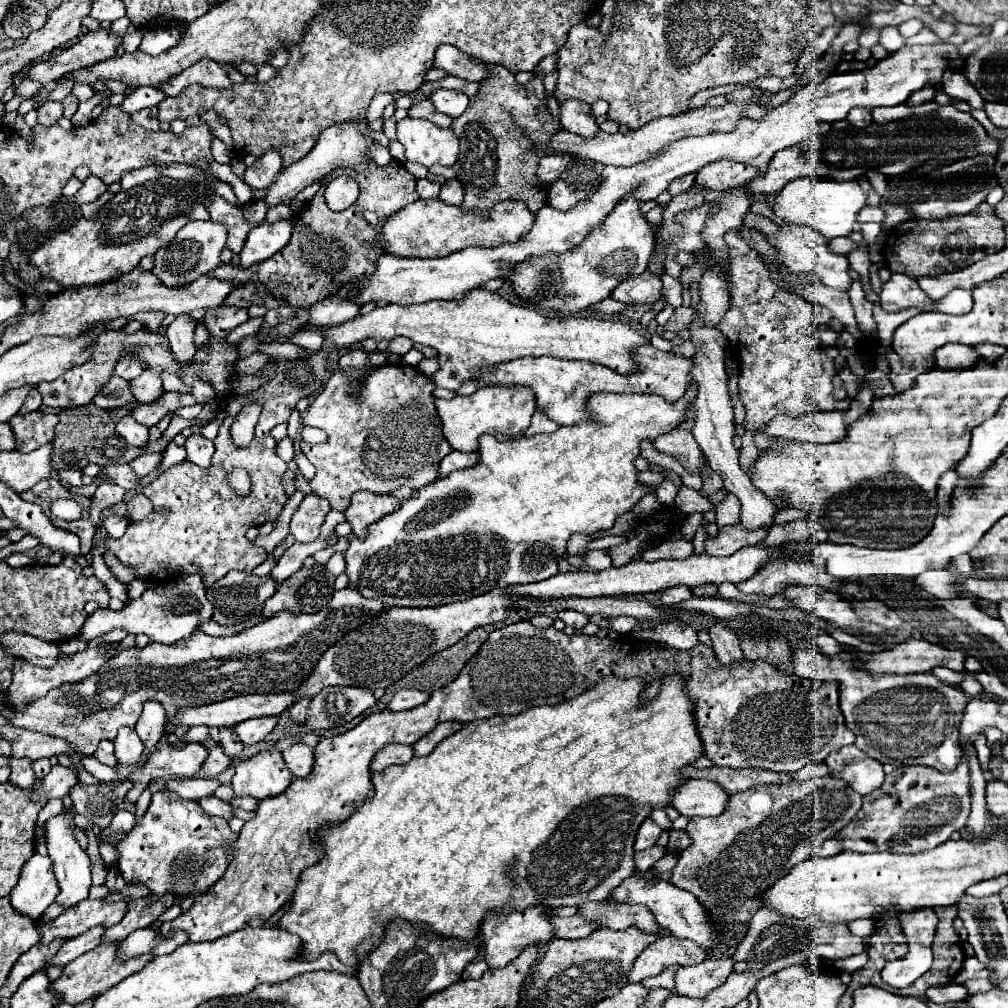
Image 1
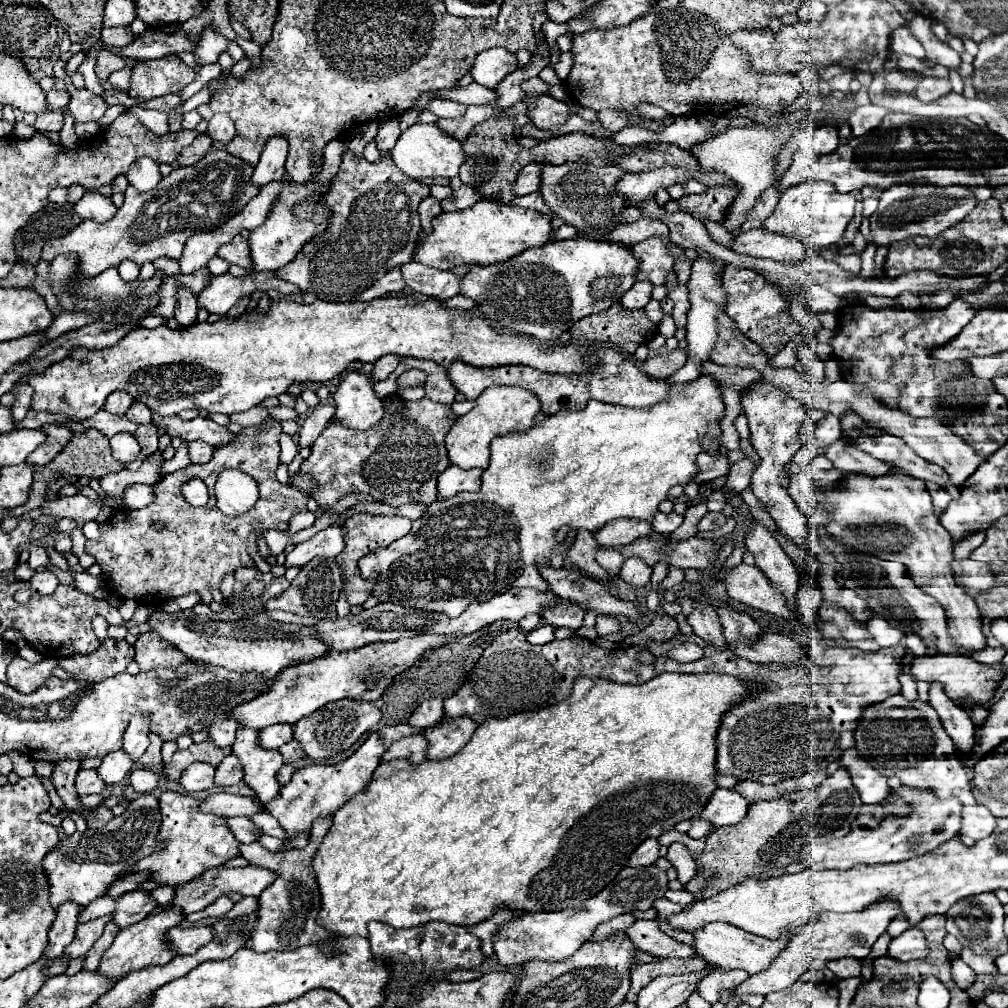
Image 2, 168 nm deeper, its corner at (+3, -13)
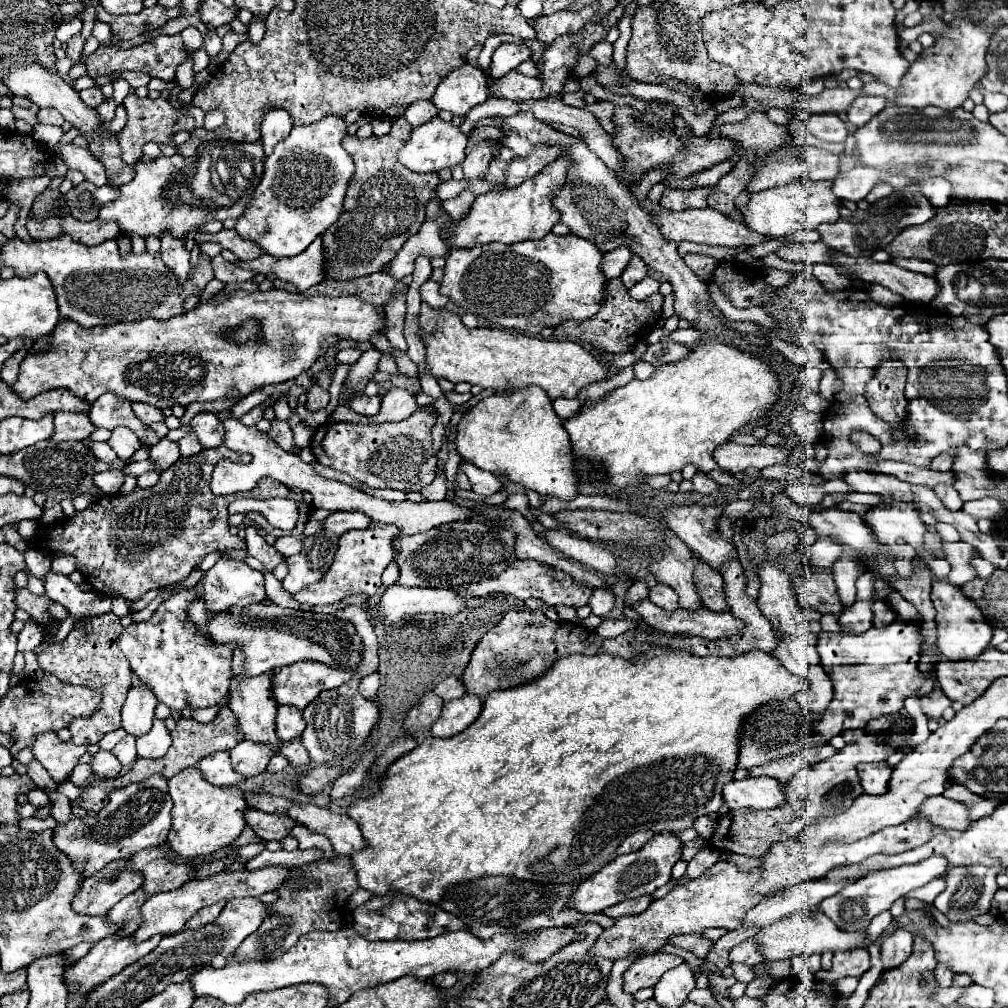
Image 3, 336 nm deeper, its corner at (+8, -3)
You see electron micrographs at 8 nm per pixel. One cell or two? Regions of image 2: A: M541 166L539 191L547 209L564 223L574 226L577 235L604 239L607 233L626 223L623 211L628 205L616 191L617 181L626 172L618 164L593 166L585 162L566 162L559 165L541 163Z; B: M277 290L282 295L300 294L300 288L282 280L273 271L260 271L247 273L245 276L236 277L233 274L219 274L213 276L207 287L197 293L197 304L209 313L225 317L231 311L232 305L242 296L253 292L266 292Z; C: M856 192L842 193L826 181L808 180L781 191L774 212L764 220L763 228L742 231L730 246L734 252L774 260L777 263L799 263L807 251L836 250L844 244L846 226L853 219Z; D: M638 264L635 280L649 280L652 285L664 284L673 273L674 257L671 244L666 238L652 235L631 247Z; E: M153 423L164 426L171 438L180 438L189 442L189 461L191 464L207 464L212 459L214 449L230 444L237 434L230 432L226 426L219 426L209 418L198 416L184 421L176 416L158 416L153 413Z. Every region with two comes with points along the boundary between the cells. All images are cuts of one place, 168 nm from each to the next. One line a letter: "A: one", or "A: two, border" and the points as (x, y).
A: one
B: one
C: two, border (762, 228), (767, 231), (794, 236), (802, 242), (802, 245), (807, 250)
D: one
E: two, border (189, 442), (198, 438), (209, 443), (214, 448)

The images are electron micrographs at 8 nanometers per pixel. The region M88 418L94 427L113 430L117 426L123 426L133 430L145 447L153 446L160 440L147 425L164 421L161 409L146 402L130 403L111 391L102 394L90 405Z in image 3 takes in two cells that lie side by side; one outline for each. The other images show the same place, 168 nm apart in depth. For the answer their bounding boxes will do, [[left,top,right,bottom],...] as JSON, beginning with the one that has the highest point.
[[88,391,160,447],[131,401,164,425]]

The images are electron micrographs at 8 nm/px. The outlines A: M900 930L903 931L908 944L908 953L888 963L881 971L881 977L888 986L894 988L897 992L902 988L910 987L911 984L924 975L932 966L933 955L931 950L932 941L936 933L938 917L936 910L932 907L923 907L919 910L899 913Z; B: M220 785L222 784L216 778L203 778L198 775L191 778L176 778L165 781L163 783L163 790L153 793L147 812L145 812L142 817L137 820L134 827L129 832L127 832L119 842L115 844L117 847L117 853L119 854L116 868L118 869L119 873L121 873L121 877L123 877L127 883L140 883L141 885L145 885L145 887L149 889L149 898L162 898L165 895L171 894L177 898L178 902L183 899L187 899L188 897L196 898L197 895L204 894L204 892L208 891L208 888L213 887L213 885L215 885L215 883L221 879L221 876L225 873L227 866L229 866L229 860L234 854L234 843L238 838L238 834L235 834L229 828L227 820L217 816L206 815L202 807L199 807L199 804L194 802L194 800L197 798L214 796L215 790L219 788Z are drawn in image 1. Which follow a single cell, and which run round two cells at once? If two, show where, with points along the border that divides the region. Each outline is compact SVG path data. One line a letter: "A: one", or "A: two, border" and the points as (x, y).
A: one
B: two, border (163, 790), (170, 790), (182, 798), (193, 800)

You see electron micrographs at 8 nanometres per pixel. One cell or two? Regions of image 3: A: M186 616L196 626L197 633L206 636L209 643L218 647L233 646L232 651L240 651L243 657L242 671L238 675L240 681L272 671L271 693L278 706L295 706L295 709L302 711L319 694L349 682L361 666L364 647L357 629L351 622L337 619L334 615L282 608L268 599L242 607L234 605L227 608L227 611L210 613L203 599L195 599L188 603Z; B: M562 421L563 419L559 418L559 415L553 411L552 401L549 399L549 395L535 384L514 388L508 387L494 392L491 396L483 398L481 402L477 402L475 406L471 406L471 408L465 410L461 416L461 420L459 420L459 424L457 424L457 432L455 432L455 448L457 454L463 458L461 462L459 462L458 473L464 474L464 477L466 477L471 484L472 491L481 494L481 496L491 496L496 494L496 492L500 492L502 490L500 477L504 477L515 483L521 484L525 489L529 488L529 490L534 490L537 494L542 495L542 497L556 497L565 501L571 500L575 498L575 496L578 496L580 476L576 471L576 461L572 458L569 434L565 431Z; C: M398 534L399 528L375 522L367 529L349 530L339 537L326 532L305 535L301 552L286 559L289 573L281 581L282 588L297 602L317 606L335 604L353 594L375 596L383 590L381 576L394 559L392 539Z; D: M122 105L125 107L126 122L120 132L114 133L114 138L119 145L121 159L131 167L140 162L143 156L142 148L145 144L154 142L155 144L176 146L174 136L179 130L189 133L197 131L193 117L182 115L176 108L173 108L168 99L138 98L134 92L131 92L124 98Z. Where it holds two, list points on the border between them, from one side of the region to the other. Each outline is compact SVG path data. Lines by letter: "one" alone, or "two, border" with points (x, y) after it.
A: two, border (359, 663), (354, 666), (336, 666), (323, 661), (305, 659), (275, 666), (271, 670)
B: two, border (462, 460), (466, 459), (477, 467), (495, 473), (499, 477)
C: two, border (338, 537), (333, 560), (321, 579), (293, 595)
D: one

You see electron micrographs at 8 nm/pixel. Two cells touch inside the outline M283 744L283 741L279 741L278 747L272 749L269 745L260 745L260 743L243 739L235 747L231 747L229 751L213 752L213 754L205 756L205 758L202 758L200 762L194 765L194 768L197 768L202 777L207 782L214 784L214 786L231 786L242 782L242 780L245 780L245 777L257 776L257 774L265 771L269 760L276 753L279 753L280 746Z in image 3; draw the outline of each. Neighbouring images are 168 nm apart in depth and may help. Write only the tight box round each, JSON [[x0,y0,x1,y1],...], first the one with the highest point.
[[228,739,283,776],[194,751,245,786]]

